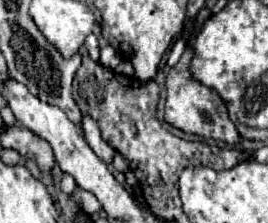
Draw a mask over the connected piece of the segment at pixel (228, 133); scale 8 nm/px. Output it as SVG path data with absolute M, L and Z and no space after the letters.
M188 46L186 52L182 54L182 58L178 60L178 64L170 70L170 74L166 78L166 90L168 90L166 122L182 132L190 132L190 134L196 134L202 138L214 138L214 140L222 140L226 144L240 144L242 138L240 138L234 122L228 116L224 100L218 96L218 92L214 92L214 88L208 88L192 78L192 74L190 74L192 56L194 56L194 48Z

